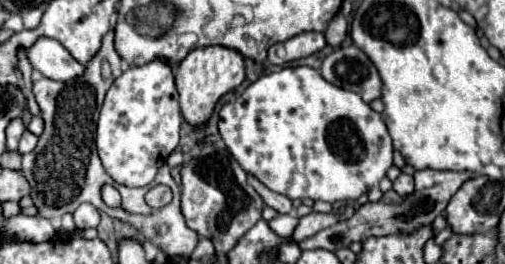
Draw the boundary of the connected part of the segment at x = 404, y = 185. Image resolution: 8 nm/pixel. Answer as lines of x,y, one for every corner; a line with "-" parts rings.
402,172
402,174
394,180
394,192
398,192
400,196
412,194
412,192
414,192
414,178

